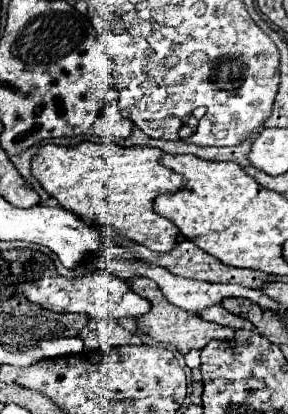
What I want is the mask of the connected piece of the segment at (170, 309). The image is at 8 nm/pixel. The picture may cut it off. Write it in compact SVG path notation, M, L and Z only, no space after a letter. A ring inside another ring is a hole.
M161 298L157 302L151 304L151 310L139 318L135 318L135 324L137 328L151 336L155 342L163 342L163 344L173 344L181 354L187 354L189 350L197 348L201 350L209 340L217 338L217 340L231 340L233 336L233 328L227 328L227 326L221 326L221 324L215 324L215 322L207 322L203 320L201 316L195 316L195 314L189 314L189 312L183 312L181 308L175 308L175 304L171 304L167 298Z

